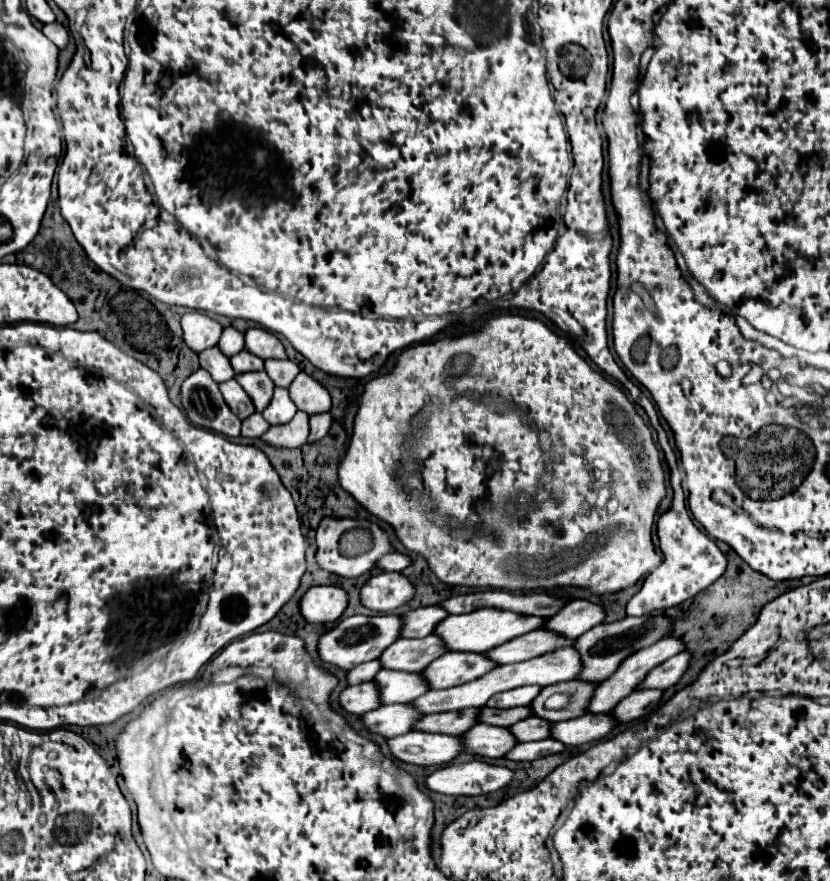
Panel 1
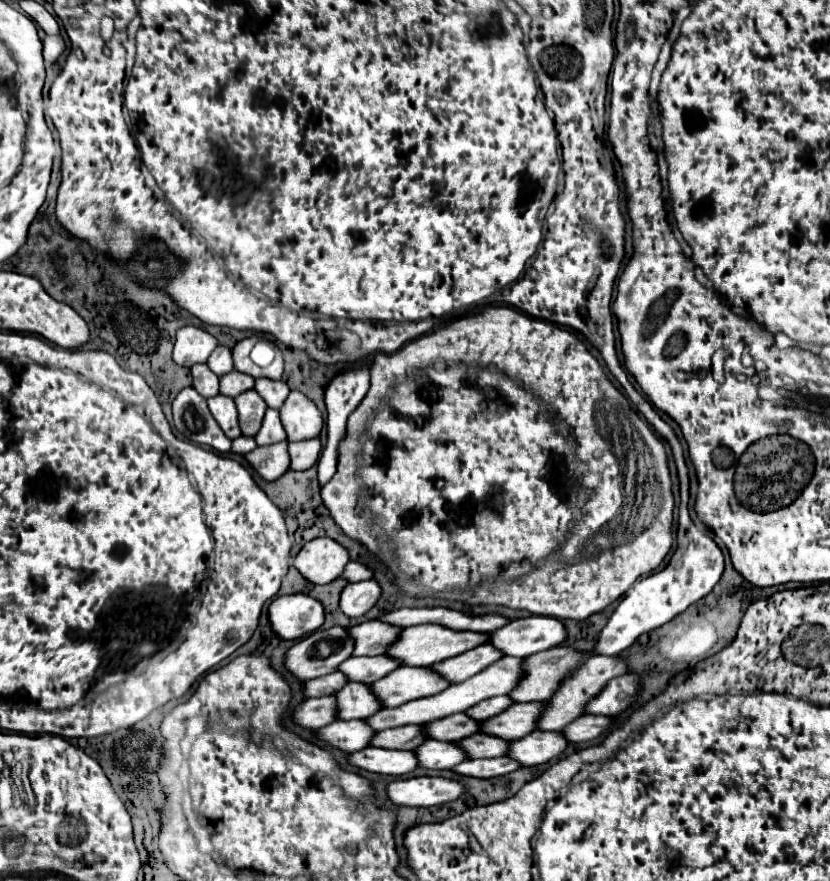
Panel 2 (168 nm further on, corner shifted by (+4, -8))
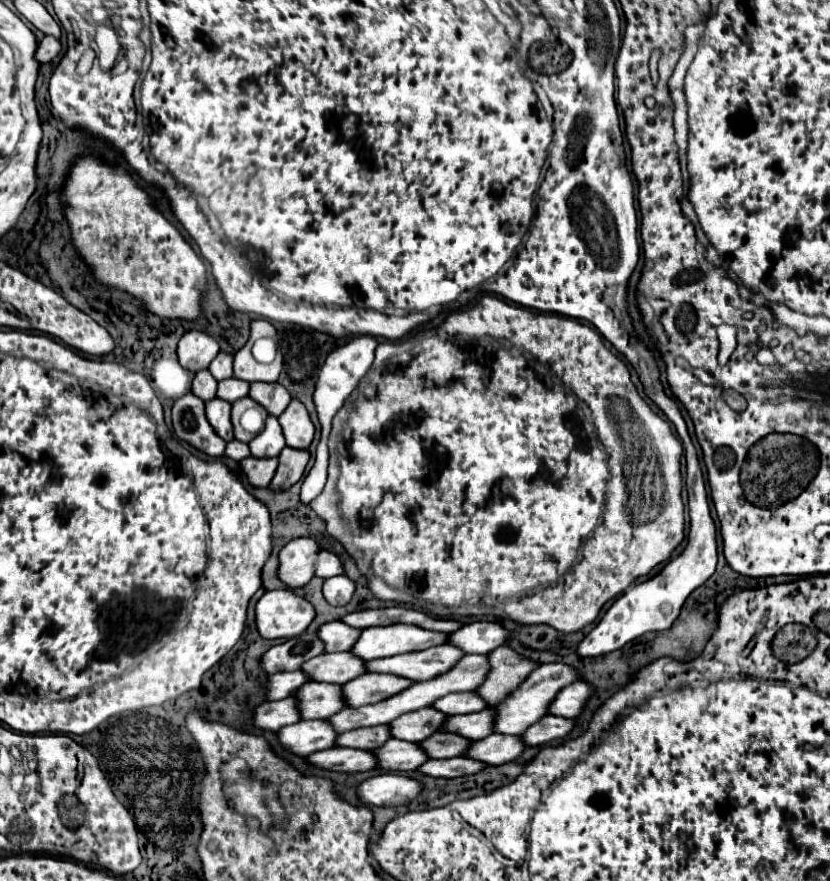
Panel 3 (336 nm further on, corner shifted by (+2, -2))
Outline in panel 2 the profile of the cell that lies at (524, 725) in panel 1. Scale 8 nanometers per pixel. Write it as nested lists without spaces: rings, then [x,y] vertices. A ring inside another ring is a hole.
[[[481,732],[467,736],[465,740],[457,740],[455,744],[461,744],[461,748],[465,748],[465,752],[469,752],[469,758],[497,758],[497,756],[505,756],[505,750],[509,746],[509,742],[495,738],[495,736],[485,736]]]

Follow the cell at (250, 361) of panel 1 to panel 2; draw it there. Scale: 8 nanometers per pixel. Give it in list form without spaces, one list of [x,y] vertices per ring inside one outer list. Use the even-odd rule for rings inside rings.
[[[229,372],[227,376],[221,376],[221,386],[219,386],[219,394],[235,398],[247,390],[251,390],[255,384],[255,380],[251,376],[245,376],[243,372]]]

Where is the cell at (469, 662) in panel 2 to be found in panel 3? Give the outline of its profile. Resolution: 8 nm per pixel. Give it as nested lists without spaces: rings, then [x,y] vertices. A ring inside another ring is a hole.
[[[443,644],[435,646],[431,650],[421,650],[421,652],[411,652],[411,654],[399,654],[391,658],[379,658],[379,660],[369,660],[367,670],[369,672],[387,672],[387,674],[397,674],[403,678],[411,678],[415,682],[437,678],[451,668],[457,666],[457,662],[463,658],[463,650],[453,644]]]

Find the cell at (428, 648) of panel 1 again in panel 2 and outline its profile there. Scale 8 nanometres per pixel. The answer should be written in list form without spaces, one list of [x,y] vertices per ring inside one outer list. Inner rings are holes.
[[[381,654],[381,656],[373,656],[373,658],[357,658],[351,656],[349,660],[345,660],[345,664],[341,664],[341,668],[337,668],[341,674],[345,674],[345,678],[349,682],[361,682],[361,684],[373,684],[375,680],[387,676],[389,672],[393,672],[399,666],[397,660],[391,660],[389,656]]]

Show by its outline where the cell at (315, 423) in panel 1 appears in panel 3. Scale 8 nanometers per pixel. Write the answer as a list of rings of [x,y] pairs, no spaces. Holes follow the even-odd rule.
[[[285,446],[279,454],[279,468],[277,468],[275,478],[271,480],[269,488],[279,492],[290,488],[295,482],[299,482],[307,462],[309,462],[309,450],[301,450],[301,448],[297,450],[297,448]]]

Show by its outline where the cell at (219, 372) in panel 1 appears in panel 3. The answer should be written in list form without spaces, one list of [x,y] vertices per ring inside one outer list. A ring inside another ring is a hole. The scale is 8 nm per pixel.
[[[199,370],[199,372],[195,374],[191,392],[197,394],[199,398],[203,398],[203,400],[207,402],[207,400],[215,398],[215,392],[217,392],[217,380],[211,376],[209,370]]]

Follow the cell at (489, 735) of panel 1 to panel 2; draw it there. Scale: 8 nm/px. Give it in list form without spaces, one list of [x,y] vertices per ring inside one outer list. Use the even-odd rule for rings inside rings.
[[[425,740],[421,748],[415,748],[417,760],[421,760],[419,768],[429,770],[449,770],[455,764],[467,760],[465,752],[457,748],[453,742],[439,742],[439,740]]]

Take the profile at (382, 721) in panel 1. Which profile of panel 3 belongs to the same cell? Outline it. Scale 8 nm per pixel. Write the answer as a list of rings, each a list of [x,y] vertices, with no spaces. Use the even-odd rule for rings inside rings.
[[[301,720],[279,730],[279,740],[285,748],[299,756],[309,756],[317,750],[335,746],[339,732],[329,720]]]

